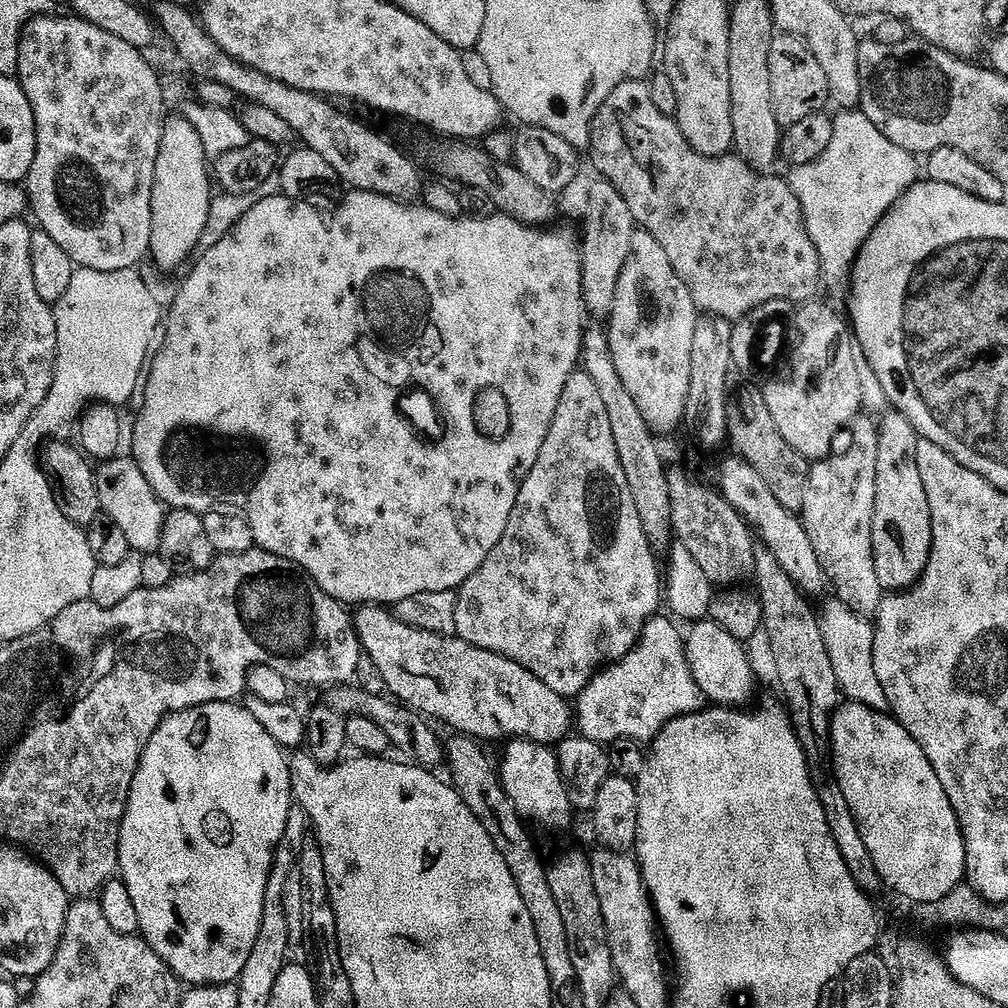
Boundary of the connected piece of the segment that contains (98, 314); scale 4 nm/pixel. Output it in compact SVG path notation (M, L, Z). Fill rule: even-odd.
M136 270L77 273L69 284L67 281L60 300L54 304L58 326L55 387L68 388L65 401L96 400L92 402L112 406L112 356L116 356L120 406L127 405L136 387L141 387L153 351L152 339L157 339L161 331L161 306ZM115 280L116 285L112 285ZM112 324L116 324L116 352L112 352Z

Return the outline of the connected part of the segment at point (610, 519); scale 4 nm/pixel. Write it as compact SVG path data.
M577 370L566 382L566 390L562 390L558 410L554 410L554 422L550 422L550 434L546 434L546 442L542 442L542 450L538 450L538 462L534 462L534 466L521 479L516 505L498 546L490 550L486 562L482 562L482 566L478 566L478 570L474 570L474 574L470 574L468 581L458 590L455 635L474 646L497 652L500 656L518 662L560 696L575 698L592 680L601 665L619 660L636 645L645 624L657 615L659 608L656 607L662 604L662 568L661 565L660 568L656 565L656 556L652 551L654 545L644 528L639 506L622 466L622 458L618 456L614 426L610 422L606 398L602 390L598 390L598 382L594 382L588 372Z

